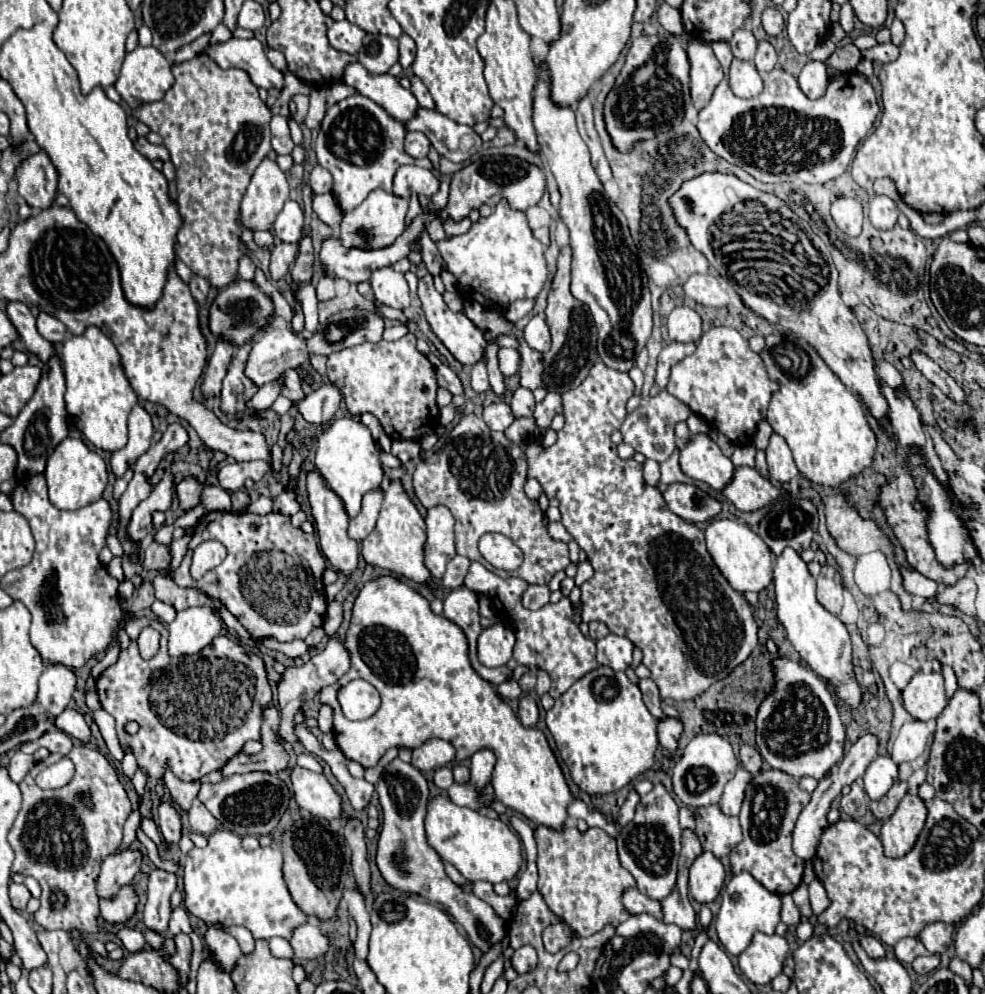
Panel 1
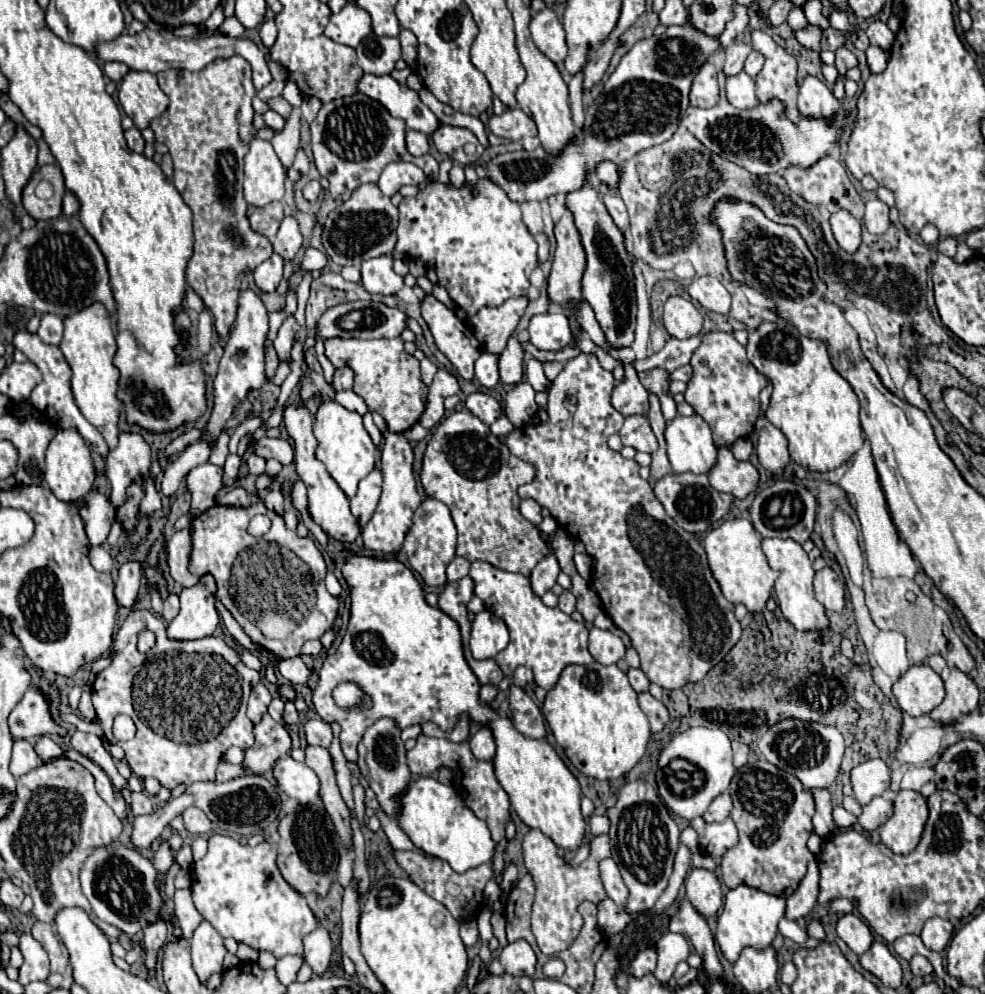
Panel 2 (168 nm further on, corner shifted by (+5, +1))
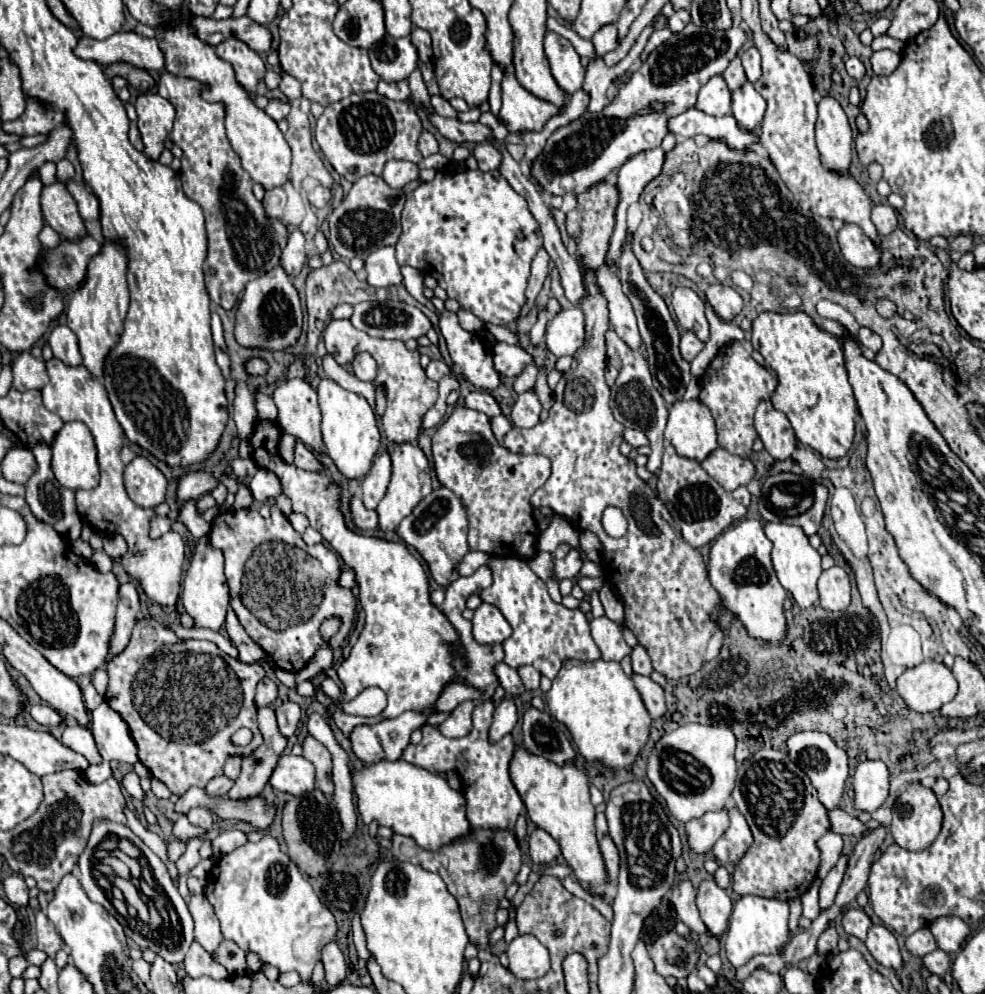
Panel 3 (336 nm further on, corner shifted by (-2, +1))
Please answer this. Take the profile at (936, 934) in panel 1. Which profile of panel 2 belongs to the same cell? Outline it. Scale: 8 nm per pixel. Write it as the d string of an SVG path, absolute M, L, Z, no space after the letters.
M939 917L929 919L921 931L921 939L923 939L925 947L933 949L933 951L943 951L949 943L951 935L953 935L953 925L947 919L939 919Z

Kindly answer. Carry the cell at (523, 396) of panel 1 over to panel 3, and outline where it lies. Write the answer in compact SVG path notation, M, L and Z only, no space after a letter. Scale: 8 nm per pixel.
M534 391L522 393L522 395L518 395L518 399L512 407L512 423L516 427L530 429L540 421L540 411L542 411L542 405L540 405L536 393Z

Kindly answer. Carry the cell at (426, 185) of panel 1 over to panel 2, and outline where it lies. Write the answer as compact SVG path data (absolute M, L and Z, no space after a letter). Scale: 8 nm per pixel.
M389 163L383 169L377 187L387 197L393 197L403 185L421 185L423 181L427 181L425 173L417 165L413 165L413 163Z

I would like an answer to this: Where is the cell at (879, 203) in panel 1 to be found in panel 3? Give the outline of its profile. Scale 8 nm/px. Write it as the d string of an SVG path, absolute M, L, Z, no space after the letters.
M874 205L872 223L876 225L880 235L890 235L898 227L896 213L894 213L894 209L890 205Z

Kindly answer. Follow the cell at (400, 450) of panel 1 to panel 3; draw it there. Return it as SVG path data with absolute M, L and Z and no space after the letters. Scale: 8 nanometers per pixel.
M410 443L396 445L396 449L392 451L392 481L388 485L388 491L386 491L384 499L376 507L382 531L394 531L400 525L400 521L408 513L412 513L412 509L424 497L430 495L432 483L430 483L430 475L424 469L430 469L430 467L428 467L428 459L426 459L426 455L424 455L424 451L420 447L410 445Z

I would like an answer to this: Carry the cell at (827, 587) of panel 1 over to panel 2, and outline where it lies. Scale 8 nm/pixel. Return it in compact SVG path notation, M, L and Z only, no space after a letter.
M823 567L815 573L815 597L827 611L841 611L845 605L845 589L837 573L829 567Z

